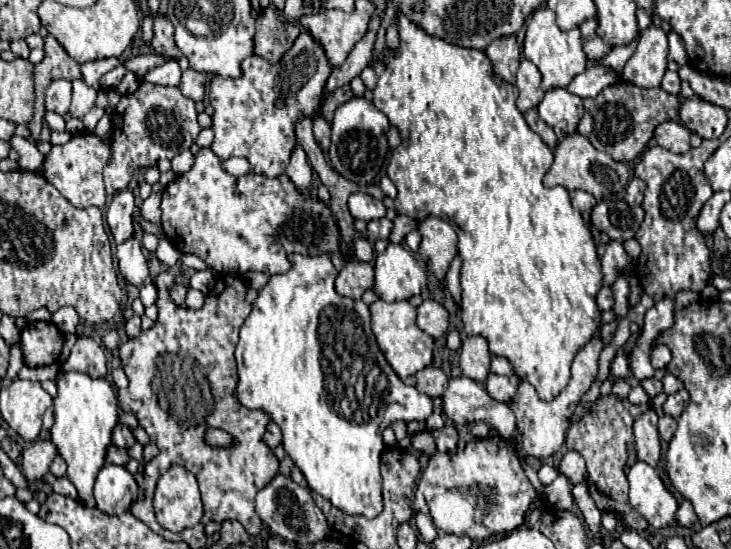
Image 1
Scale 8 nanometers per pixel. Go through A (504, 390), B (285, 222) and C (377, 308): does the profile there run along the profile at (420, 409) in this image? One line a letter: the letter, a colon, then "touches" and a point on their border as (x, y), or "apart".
A: apart
B: touches (291, 261)
C: touches (387, 359)

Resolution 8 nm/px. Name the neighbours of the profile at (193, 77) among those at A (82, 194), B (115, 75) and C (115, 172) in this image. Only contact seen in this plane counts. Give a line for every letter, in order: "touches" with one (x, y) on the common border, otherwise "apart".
A: apart
B: apart
C: touches (185, 95)

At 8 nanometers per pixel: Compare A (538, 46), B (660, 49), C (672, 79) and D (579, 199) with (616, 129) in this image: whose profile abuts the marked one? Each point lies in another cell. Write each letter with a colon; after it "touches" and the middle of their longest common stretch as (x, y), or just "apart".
A: apart
B: touches (639, 85)
C: touches (667, 91)
D: apart

